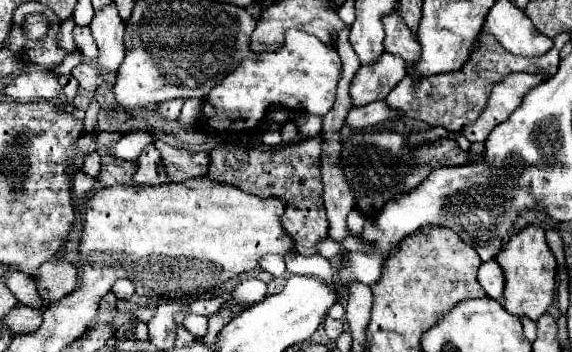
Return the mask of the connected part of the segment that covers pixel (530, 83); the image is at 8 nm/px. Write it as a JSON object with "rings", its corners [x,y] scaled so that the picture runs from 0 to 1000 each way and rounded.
{"rings":[[[895,207],[881,227],[867,236],[858,259],[851,304],[844,327],[823,355],[813,361],[806,378],[820,395],[820,406],[844,401],[858,378],[869,349],[886,344],[886,332],[907,304],[918,264],[942,236],[949,236],[956,213],[928,213],[928,207]]]}

